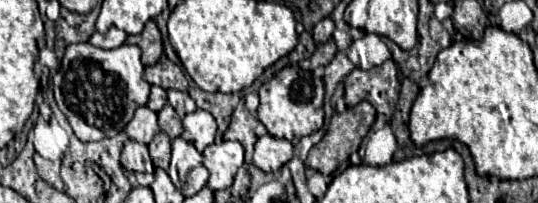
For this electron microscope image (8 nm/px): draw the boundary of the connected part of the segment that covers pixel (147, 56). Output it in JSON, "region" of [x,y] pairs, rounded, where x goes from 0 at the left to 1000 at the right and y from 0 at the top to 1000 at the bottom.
{"region":[[[275,103],[268,153],[260,163],[260,241],[264,241],[264,310],[286,320],[301,271],[301,182],[286,103]]]}

